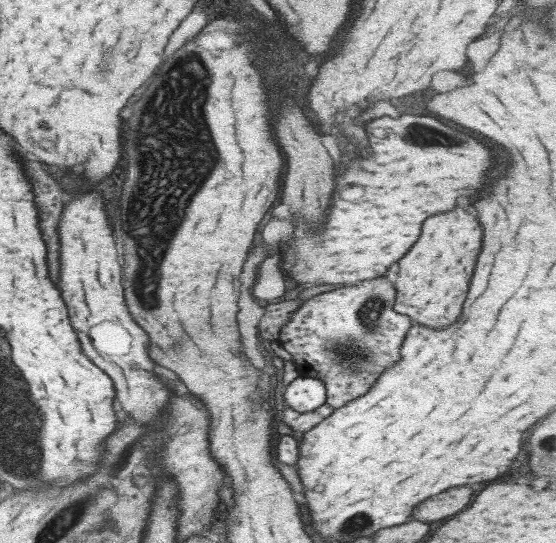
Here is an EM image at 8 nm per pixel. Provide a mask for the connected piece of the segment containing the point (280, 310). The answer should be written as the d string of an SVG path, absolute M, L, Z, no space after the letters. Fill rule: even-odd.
M293 298L281 301L275 305L267 305L263 317L259 319L259 341L265 345L270 341L277 341L279 330L290 321L293 312L304 302L303 299ZM263 337L263 339L261 339Z

